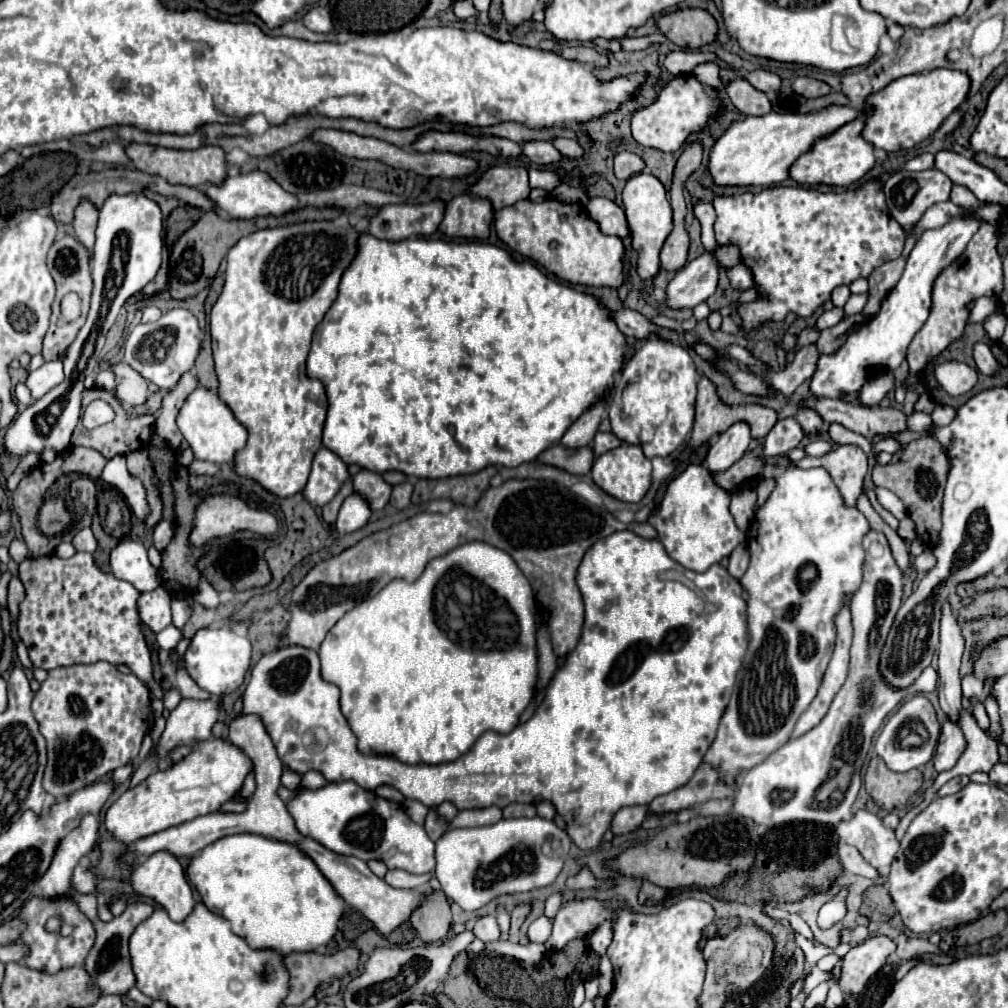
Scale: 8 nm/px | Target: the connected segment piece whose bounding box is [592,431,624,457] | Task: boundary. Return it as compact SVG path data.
M598 431L596 437L594 437L594 441L592 441L592 447L594 447L594 453L598 457L598 455L602 455L602 453L614 449L614 447L620 447L622 443L624 441L618 439L614 433L602 433L602 431Z

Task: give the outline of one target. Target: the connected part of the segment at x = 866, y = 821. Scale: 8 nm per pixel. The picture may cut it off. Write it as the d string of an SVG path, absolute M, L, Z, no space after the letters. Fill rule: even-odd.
M856 811L850 821L834 825L834 833L840 841L854 845L866 863L876 869L888 867L900 847L892 829L886 829L882 819L870 811Z

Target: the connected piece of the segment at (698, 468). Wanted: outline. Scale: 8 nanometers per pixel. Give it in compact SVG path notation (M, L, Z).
M688 465L686 471L682 471L676 479L670 481L666 495L662 499L660 511L650 517L650 523L656 527L660 541L664 543L668 555L674 561L678 561L680 565L692 571L706 571L710 565L720 563L722 557L728 557L744 541L744 533L736 527L728 507L730 507L730 493L714 483L710 471L702 465Z

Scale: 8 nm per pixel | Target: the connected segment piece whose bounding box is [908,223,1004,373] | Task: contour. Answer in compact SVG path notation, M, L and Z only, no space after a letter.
M982 223L980 229L970 239L966 251L948 269L944 269L944 273L940 273L932 291L932 313L908 347L910 372L924 371L926 365L934 361L954 339L962 337L964 325L968 323L970 317L968 303L972 303L982 295L998 301L998 293L1004 287L1004 271L1002 271L1002 259L996 253L996 243L998 243L996 229L990 223Z

